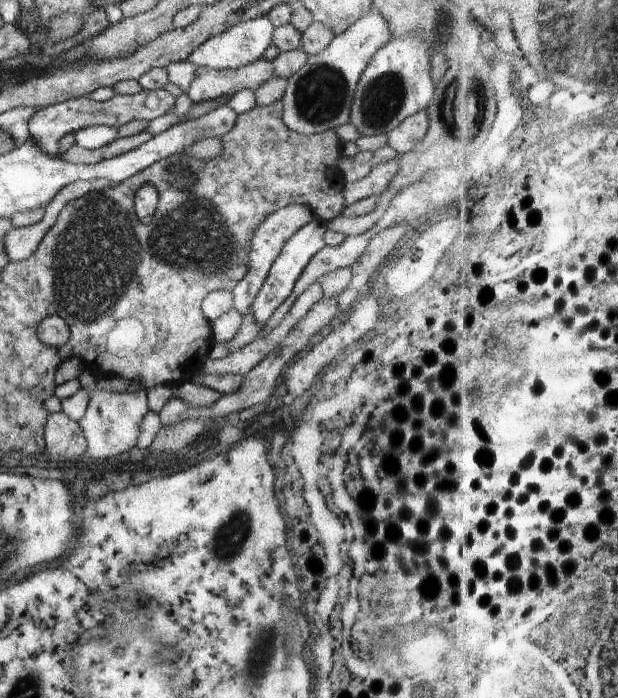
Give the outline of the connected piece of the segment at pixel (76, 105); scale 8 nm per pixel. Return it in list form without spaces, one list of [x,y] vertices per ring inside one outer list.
[[[164,89],[153,91],[141,90],[134,95],[114,95],[107,101],[95,101],[90,98],[78,97],[68,99],[55,105],[38,110],[30,122],[28,122],[30,138],[38,144],[40,150],[44,150],[48,156],[61,156],[58,154],[58,142],[62,140],[65,134],[75,133],[83,128],[93,126],[110,126],[117,128],[127,124],[132,120],[141,120],[142,118],[151,121],[158,118],[172,109],[176,104],[176,97],[168,94]]]

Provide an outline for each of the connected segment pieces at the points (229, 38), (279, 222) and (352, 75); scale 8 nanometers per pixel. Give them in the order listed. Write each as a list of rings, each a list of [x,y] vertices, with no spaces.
[[[268,15],[262,18],[242,21],[232,27],[225,27],[217,35],[205,40],[188,56],[188,62],[193,66],[204,66],[212,70],[236,70],[248,66],[261,58],[266,48],[272,45],[274,26],[268,20]]]
[[[291,204],[286,208],[281,208],[276,212],[268,215],[264,222],[260,224],[260,228],[256,230],[252,240],[250,240],[250,248],[248,248],[248,272],[246,276],[240,280],[238,284],[231,290],[234,296],[233,307],[244,316],[246,312],[251,310],[251,304],[254,302],[256,295],[260,292],[265,278],[268,276],[268,271],[274,260],[278,258],[278,254],[282,250],[282,246],[298,232],[303,226],[312,222],[316,216],[308,208],[299,204]]]
[[[373,7],[354,26],[349,26],[320,54],[309,56],[300,70],[288,79],[283,102],[283,121],[301,135],[310,136],[350,123],[350,108],[359,78],[372,56],[392,38],[386,18]]]

